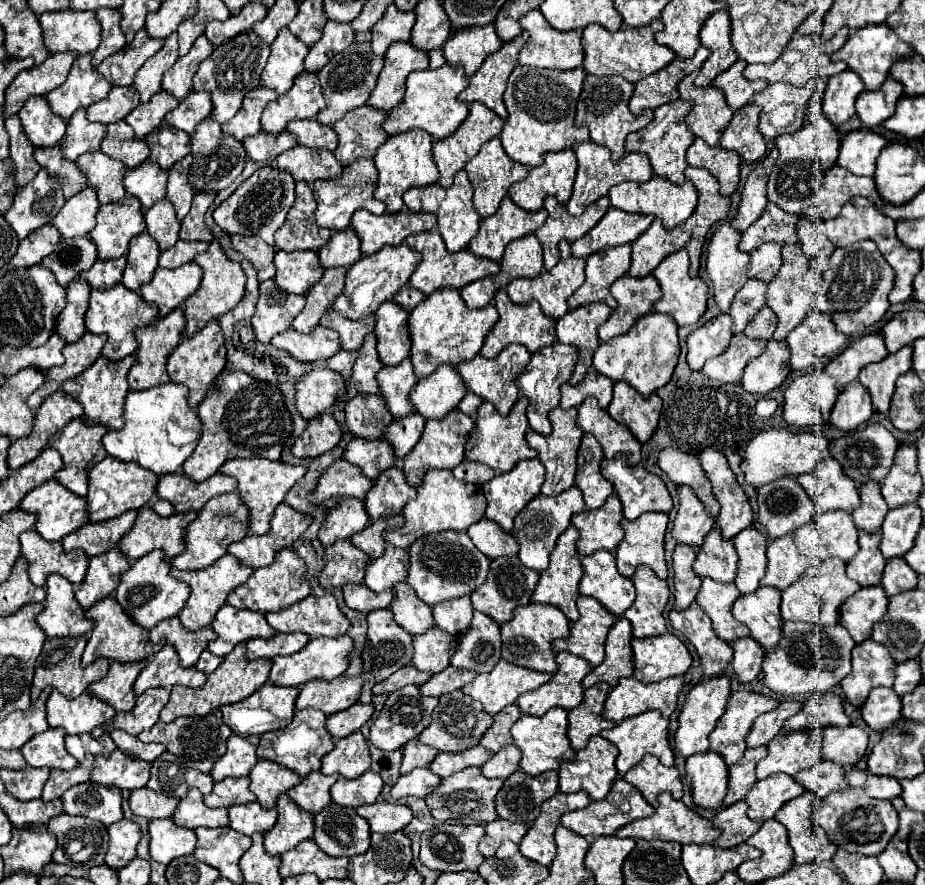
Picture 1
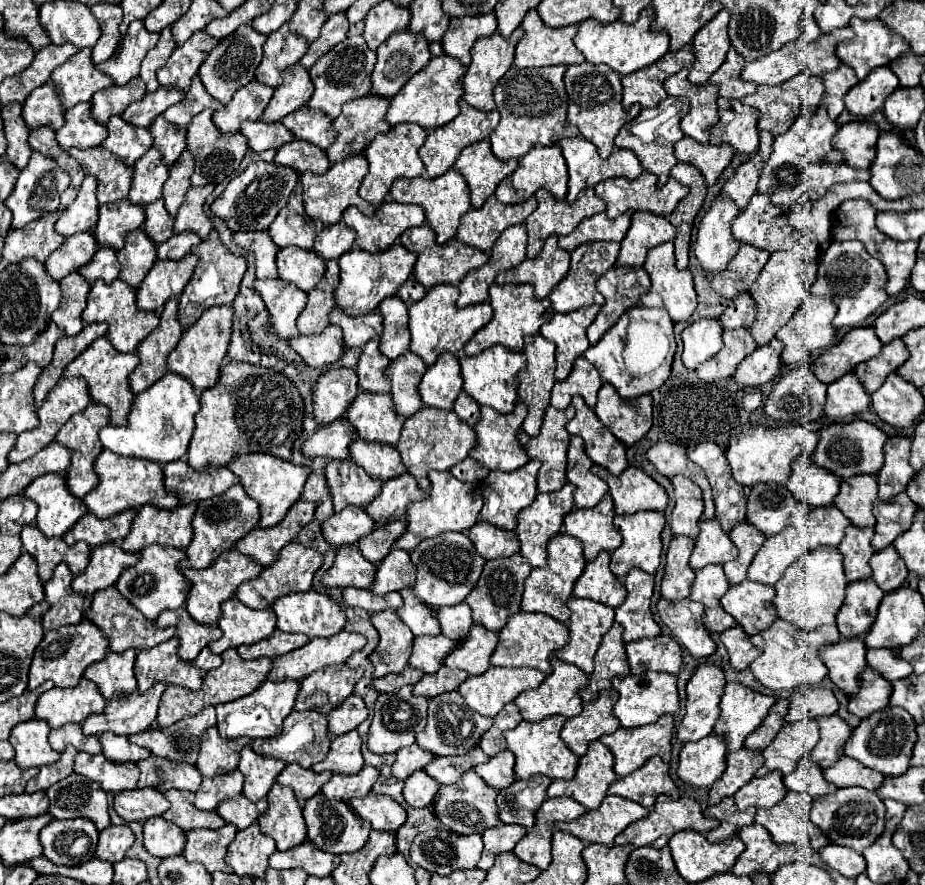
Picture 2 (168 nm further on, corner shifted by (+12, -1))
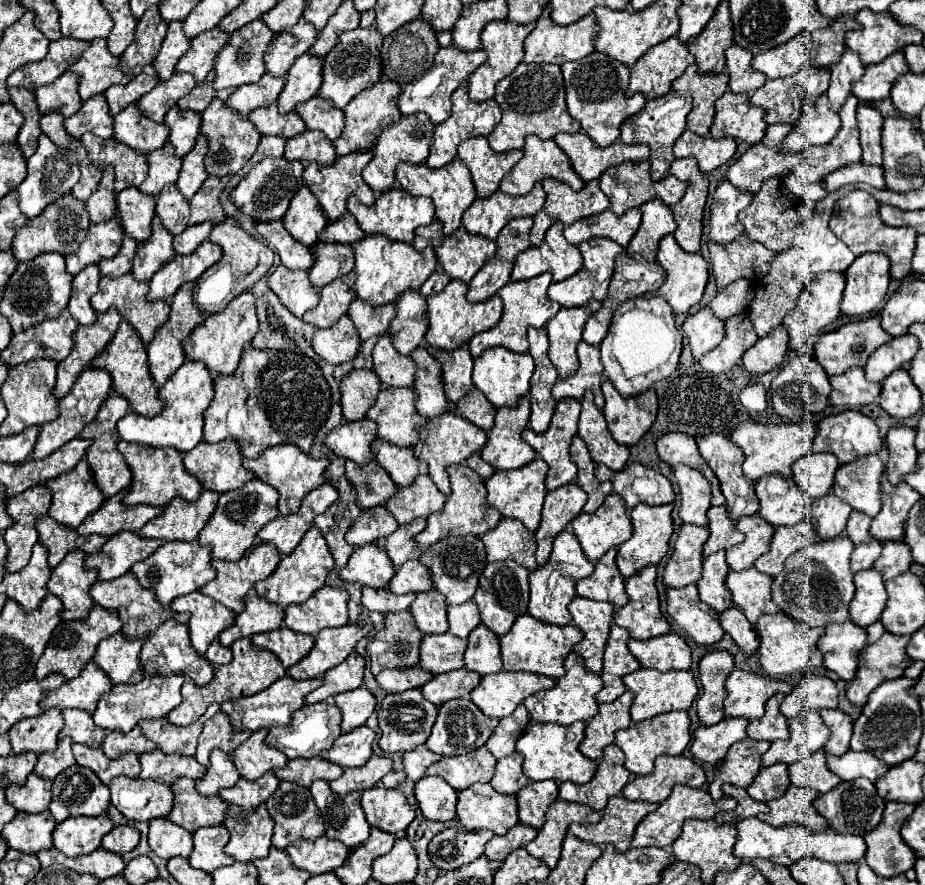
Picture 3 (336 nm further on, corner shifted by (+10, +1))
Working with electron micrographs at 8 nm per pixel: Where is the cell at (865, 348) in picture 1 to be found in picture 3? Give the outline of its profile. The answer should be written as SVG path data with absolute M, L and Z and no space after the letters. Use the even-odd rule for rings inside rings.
M870 316L860 322L848 322L844 326L838 326L836 330L820 336L820 340L816 344L816 360L830 376L840 374L852 366L864 366L866 360L870 358L870 354L890 340L892 340L892 336L888 336L888 332L884 332L880 326L880 316Z

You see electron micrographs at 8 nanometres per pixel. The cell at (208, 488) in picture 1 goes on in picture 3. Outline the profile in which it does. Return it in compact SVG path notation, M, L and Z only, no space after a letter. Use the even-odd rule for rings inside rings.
M222 440L220 444L202 442L184 454L184 466L200 484L212 492L230 492L252 480L252 472L242 466L240 444Z

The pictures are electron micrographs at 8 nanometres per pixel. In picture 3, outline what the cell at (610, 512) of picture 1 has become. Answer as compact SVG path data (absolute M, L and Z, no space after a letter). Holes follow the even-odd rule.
M612 492L604 504L594 512L580 512L572 520L572 532L584 548L584 554L596 562L610 548L618 548L632 534L632 522L624 500Z

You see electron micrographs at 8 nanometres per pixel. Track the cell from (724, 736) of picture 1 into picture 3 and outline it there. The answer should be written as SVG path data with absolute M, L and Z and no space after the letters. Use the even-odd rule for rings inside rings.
M732 670L728 680L728 698L724 700L726 716L744 716L748 720L764 716L764 704L776 692L792 690L790 682L774 680L746 670Z

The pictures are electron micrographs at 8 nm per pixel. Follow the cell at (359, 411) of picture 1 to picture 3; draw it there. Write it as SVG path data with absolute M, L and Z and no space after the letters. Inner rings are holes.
M382 388L376 404L368 410L368 418L378 424L378 438L398 446L414 446L418 428L426 418L416 412L416 392L412 388Z

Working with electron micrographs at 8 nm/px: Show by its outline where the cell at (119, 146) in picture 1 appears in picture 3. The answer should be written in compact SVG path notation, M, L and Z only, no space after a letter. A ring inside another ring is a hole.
M130 104L114 118L114 134L118 142L144 154L160 148L168 140L168 128L144 118L136 104Z

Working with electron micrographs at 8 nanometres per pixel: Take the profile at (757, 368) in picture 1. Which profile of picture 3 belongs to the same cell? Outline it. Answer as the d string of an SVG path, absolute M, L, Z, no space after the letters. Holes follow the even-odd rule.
M776 326L768 336L760 338L754 348L748 348L742 356L742 366L752 374L764 374L778 368L788 350L786 326Z

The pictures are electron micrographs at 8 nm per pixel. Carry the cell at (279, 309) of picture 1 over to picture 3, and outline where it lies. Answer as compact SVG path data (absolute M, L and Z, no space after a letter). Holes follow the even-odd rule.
M282 264L268 278L268 286L282 300L282 304L298 318L302 318L308 310L316 308L320 302L318 290L310 284L308 272L304 270L288 270Z

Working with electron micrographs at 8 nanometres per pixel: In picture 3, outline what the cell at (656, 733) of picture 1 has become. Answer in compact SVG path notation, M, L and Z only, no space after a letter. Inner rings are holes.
M684 710L666 712L656 718L638 722L638 724L630 726L628 730L616 732L616 744L626 754L624 766L632 774L650 774L654 770L654 760L658 756L680 756L684 752L684 748L688 746L688 742L690 742L690 718Z

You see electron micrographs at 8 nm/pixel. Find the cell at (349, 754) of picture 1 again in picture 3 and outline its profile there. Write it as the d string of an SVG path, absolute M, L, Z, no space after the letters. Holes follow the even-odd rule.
M358 726L352 732L342 732L334 746L328 752L322 752L320 756L326 760L332 760L334 764L348 768L348 766L362 766L372 756L372 740L376 738L376 732L368 726Z

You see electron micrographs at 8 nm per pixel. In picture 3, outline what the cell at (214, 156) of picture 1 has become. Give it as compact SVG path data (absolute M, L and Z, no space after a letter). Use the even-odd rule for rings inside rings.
M214 98L210 106L202 112L202 134L206 134L210 150L206 154L206 168L210 176L230 176L242 170L242 166L252 158L262 134L248 120L248 116L240 116L236 110L228 108L226 102Z

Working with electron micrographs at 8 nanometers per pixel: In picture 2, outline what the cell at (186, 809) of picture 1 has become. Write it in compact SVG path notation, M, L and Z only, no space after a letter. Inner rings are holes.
M168 790L166 800L172 804L170 810L162 816L168 822L174 822L184 832L198 828L218 828L224 826L224 820L216 812L202 812L194 806L194 794L188 790Z

